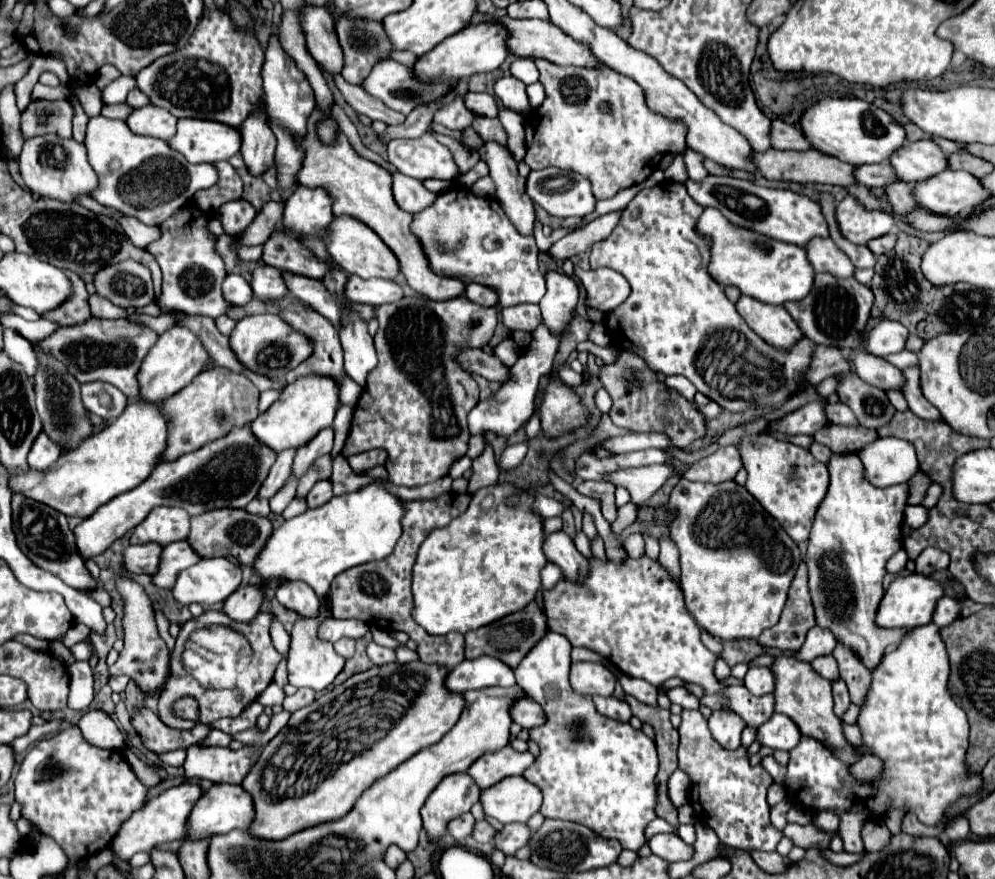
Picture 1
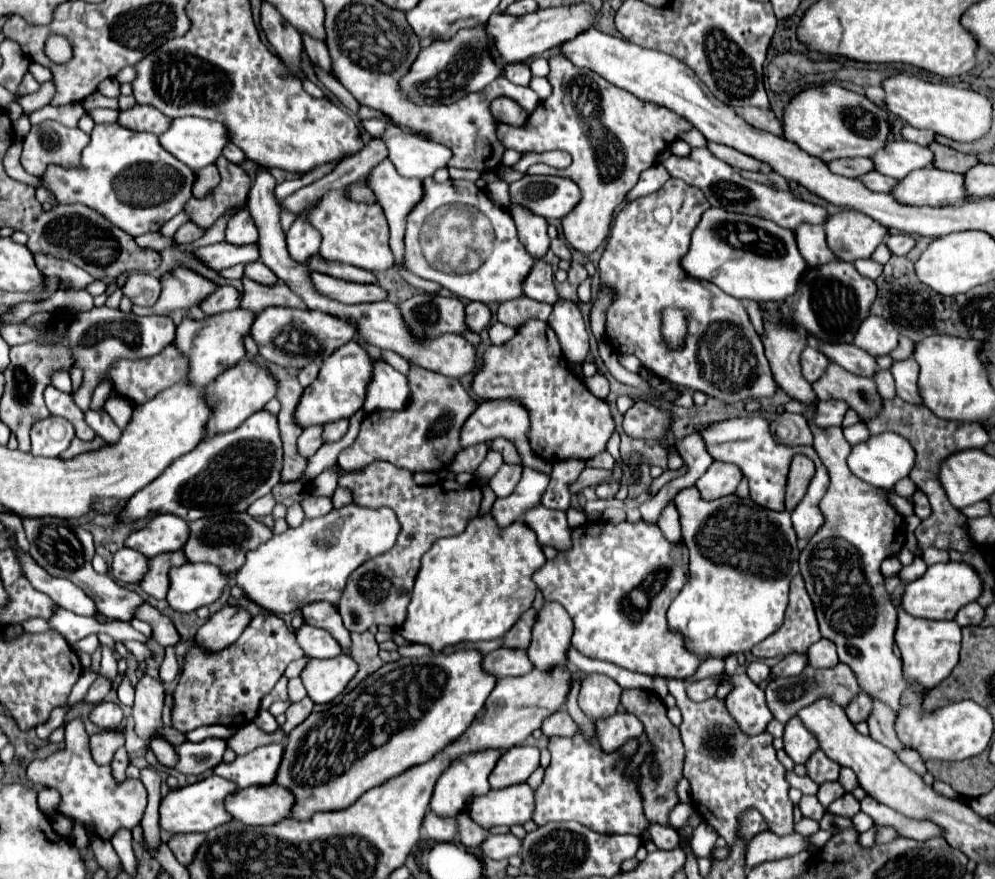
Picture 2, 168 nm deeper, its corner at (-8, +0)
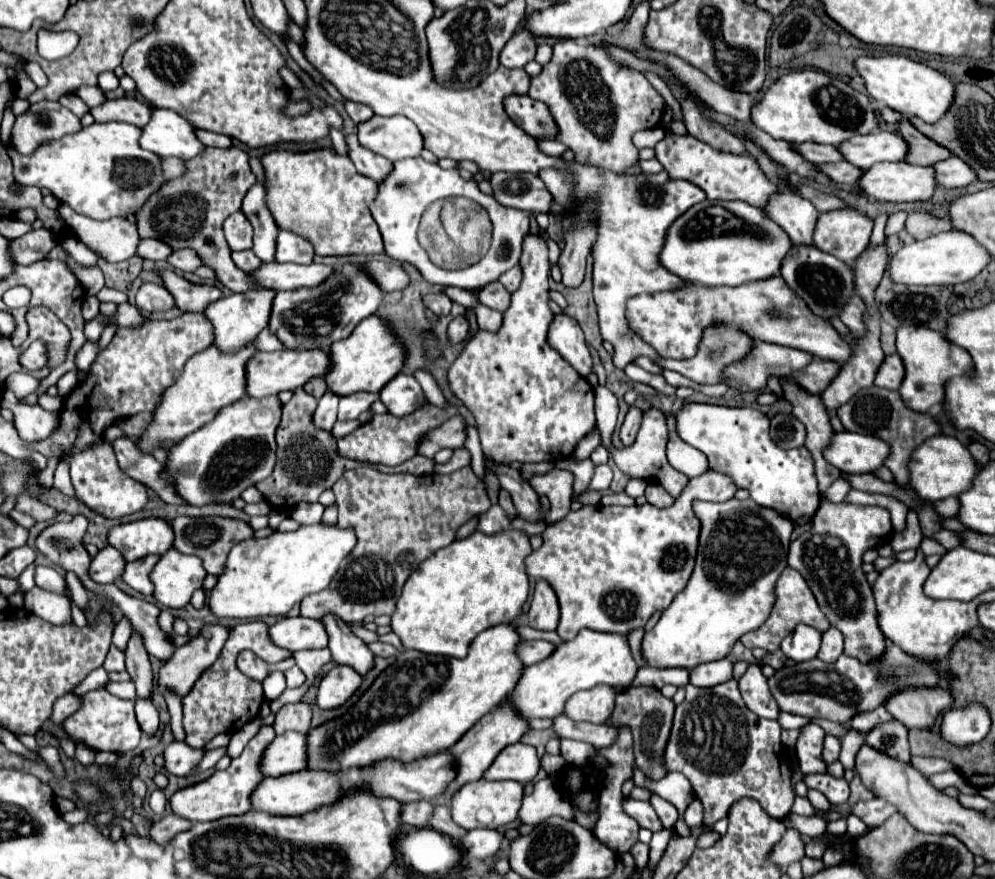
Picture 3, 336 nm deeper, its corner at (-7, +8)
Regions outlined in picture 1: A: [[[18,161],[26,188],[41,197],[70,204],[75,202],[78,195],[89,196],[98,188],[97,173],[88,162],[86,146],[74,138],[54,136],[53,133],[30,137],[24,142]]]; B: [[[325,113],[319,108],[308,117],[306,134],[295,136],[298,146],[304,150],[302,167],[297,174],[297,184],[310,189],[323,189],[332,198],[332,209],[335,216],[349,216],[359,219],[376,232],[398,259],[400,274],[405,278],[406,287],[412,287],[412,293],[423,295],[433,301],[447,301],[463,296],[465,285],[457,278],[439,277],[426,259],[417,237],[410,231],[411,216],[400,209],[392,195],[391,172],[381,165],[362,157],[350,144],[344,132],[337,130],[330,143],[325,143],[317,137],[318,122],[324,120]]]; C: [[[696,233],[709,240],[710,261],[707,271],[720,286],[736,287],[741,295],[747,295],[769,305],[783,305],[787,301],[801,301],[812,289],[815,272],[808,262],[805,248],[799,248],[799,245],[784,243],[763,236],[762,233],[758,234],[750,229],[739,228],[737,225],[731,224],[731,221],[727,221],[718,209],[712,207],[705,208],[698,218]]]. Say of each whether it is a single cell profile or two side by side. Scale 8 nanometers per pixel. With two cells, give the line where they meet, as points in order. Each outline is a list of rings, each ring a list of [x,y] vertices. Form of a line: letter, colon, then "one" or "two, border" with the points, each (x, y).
A: one
B: one
C: one

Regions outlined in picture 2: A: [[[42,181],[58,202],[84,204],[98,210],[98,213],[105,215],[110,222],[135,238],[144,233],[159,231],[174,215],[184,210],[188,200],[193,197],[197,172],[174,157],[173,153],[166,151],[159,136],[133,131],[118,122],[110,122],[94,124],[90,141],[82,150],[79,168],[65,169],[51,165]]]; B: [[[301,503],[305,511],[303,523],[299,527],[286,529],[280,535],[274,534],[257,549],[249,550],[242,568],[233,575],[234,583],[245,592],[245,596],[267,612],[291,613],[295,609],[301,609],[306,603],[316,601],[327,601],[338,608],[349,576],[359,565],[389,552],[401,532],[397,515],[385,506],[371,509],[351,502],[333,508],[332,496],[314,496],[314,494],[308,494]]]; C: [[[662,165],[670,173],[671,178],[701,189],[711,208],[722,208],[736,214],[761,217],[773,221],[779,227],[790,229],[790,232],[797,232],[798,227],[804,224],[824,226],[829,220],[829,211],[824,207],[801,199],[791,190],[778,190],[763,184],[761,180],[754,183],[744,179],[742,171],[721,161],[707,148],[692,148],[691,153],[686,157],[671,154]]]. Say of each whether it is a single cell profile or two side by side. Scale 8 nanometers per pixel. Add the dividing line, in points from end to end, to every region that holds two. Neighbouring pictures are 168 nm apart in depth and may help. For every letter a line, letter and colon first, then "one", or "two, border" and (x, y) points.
A: one
B: two, border (333, 508), (323, 515), (305, 518)
C: one

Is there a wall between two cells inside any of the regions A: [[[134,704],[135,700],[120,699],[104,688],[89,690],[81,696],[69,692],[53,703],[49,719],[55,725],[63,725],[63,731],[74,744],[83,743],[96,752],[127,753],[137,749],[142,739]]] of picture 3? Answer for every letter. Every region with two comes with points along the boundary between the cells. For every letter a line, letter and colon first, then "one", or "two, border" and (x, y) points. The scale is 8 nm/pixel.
A: two, border (80, 696), (77, 708), (62, 724)

